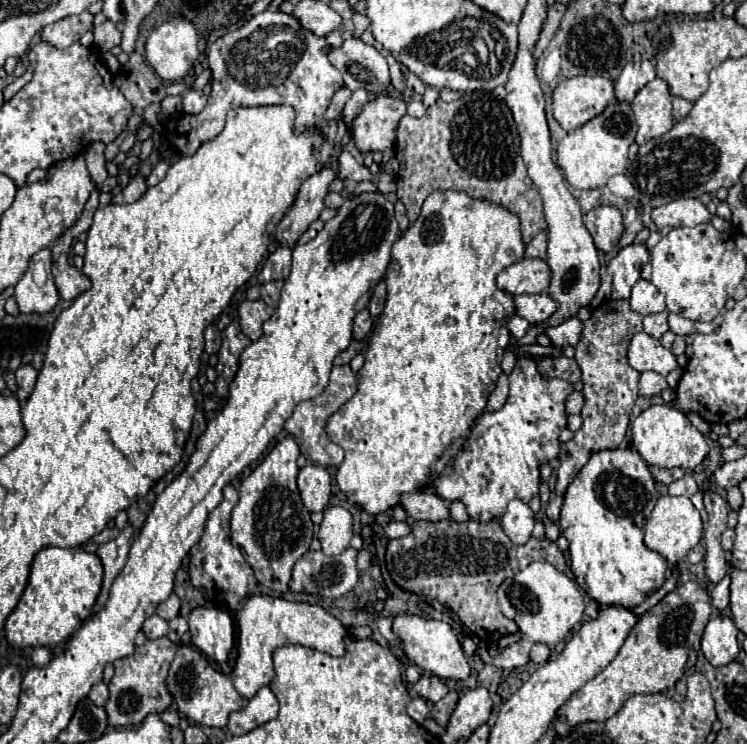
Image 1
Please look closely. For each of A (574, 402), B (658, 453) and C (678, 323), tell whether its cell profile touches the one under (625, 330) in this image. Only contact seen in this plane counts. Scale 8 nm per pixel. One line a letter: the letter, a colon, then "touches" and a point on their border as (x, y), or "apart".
A: touches (584, 401)
B: touches (628, 430)
C: apart

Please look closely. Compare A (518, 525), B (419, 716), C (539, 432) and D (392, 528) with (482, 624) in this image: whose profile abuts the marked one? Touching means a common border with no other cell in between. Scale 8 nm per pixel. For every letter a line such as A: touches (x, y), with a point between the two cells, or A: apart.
A: touches (509, 538)
B: apart
C: touches (484, 521)
D: touches (404, 535)

